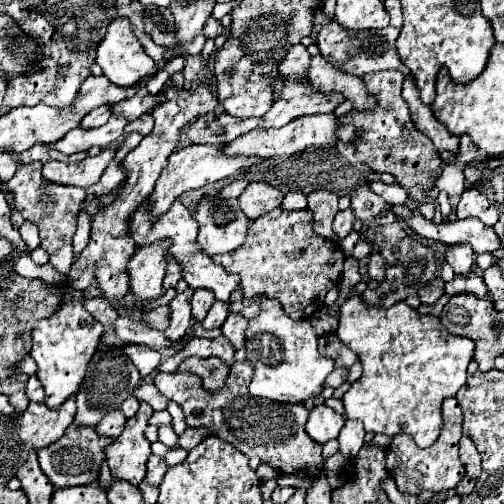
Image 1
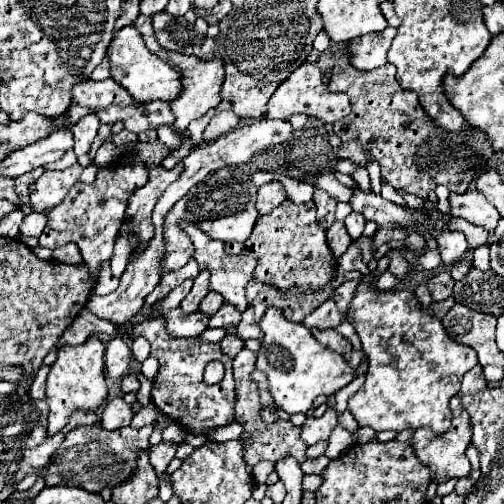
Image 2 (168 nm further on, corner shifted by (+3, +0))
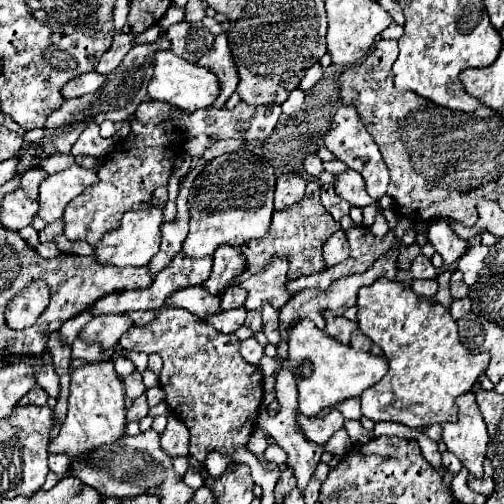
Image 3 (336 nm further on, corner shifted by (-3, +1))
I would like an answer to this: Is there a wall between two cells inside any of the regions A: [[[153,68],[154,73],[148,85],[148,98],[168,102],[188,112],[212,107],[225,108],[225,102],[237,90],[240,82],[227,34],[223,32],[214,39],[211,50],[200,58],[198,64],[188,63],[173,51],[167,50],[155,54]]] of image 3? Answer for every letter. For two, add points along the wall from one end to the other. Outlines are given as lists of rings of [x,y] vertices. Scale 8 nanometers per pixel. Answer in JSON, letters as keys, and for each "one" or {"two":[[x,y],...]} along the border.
{"A":{"two":[[197,64],[206,66],[218,78],[219,94],[212,106]]}}

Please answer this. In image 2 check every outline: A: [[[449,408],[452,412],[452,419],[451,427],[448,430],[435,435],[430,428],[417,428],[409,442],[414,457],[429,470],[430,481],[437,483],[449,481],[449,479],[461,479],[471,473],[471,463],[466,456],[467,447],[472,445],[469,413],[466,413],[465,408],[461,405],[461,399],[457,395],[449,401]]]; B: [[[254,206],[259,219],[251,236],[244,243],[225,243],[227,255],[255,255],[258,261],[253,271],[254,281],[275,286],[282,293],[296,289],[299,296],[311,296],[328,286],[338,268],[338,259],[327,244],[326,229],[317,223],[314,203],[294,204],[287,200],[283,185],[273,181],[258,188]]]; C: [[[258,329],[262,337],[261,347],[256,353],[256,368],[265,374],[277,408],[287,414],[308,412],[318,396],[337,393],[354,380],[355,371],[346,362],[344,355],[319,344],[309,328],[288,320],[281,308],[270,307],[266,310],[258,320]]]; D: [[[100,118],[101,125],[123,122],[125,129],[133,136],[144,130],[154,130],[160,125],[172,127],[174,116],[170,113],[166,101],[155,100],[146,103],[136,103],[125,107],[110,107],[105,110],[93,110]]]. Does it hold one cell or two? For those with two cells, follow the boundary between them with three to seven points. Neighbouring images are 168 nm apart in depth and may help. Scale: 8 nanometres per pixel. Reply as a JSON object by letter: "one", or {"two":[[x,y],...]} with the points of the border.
{"A":"one","B":{"two":[[286,200],[272,210],[259,217]]},"C":"one","D":"one"}

